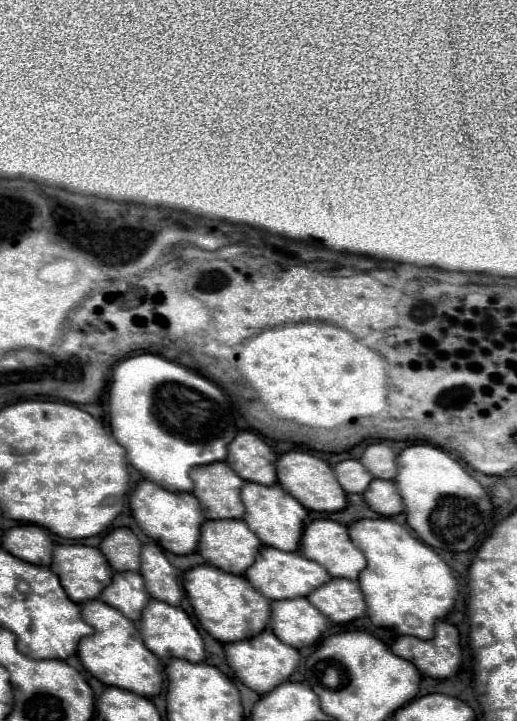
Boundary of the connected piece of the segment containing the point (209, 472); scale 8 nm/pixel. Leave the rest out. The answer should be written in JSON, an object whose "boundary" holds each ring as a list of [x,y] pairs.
{"boundary":[[[226,462],[192,468],[190,478],[194,480],[194,496],[198,496],[208,520],[244,516],[244,504],[240,500],[244,480]]]}

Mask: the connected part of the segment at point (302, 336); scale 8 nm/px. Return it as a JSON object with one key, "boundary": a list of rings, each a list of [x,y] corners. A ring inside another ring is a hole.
{"boundary":[[[292,322],[286,326],[276,326],[248,338],[240,346],[236,360],[240,374],[256,390],[258,400],[278,418],[292,420],[310,428],[336,428],[356,418],[368,418],[380,414],[388,404],[388,374],[386,360],[376,350],[364,346],[348,330],[320,322]]]}

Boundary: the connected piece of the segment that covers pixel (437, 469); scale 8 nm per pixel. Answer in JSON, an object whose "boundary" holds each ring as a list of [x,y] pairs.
{"boundary":[[[412,444],[398,454],[398,492],[404,500],[408,526],[432,548],[470,550],[492,522],[492,504],[484,488],[446,450],[432,444]]]}

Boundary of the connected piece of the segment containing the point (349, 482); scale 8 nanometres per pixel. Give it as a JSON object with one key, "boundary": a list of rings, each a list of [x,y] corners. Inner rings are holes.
{"boundary":[[[342,460],[334,466],[334,474],[338,484],[342,484],[344,492],[348,494],[364,494],[372,476],[358,460]]]}

